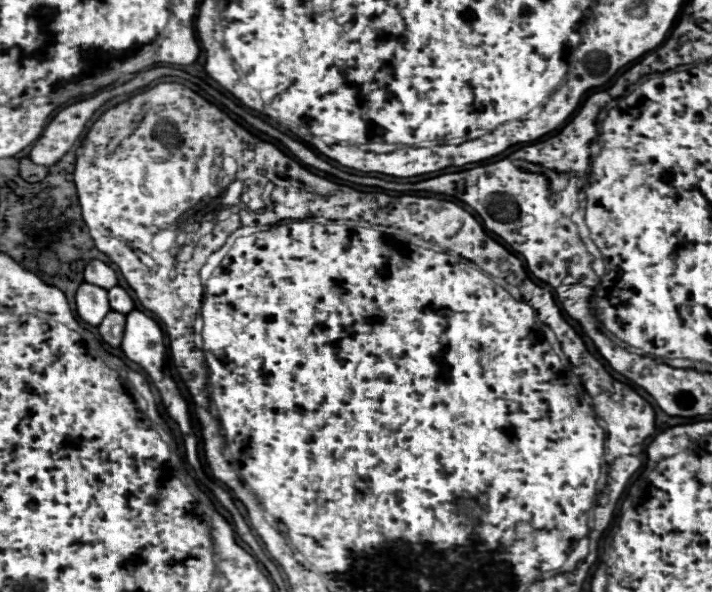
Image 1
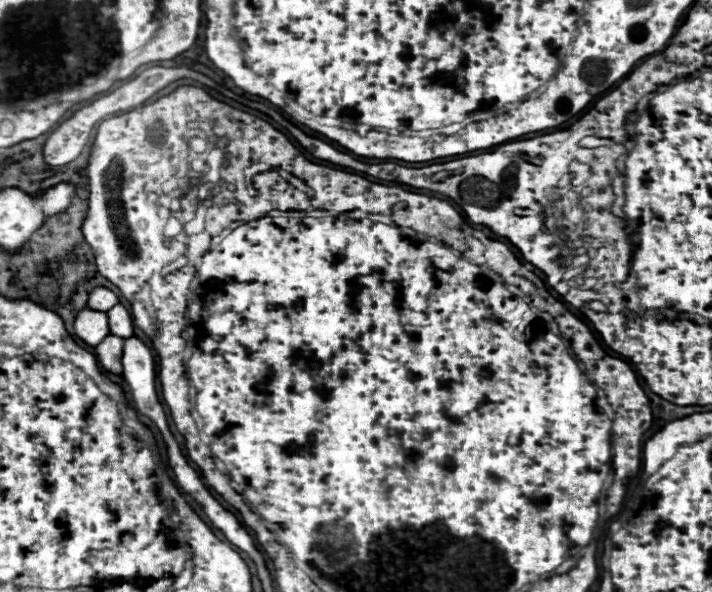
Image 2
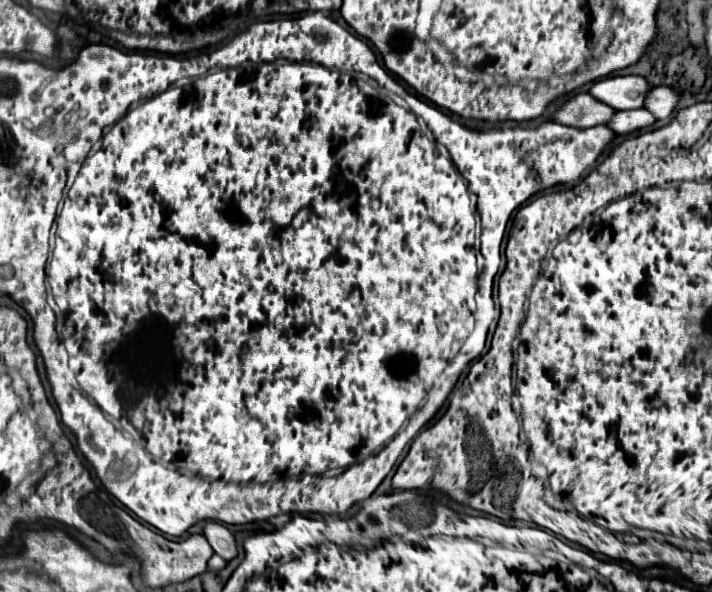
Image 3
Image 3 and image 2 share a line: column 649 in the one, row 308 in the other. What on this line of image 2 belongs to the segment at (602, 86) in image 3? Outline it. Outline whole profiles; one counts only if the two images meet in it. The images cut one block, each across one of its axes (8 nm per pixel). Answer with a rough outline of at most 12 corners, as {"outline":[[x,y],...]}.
{"outline":[[82,308],[74,322],[78,338],[98,346],[108,334],[108,316]]}

